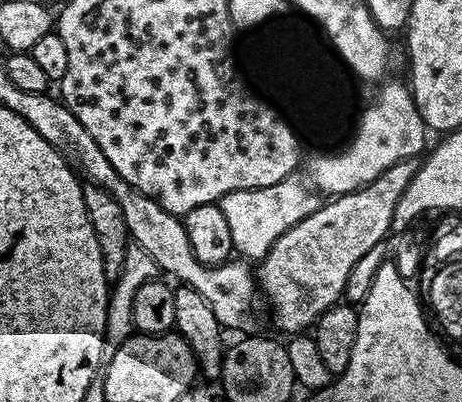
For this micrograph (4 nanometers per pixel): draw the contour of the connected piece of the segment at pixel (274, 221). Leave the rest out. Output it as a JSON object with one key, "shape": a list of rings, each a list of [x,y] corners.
{"shape":[[[291,177],[284,181],[276,181],[276,185],[233,191],[218,200],[219,209],[224,213],[224,217],[228,217],[228,229],[232,229],[235,252],[243,251],[247,255],[243,255],[247,260],[261,261],[268,253],[268,249],[272,249],[280,233],[288,233],[292,225],[316,213],[320,206],[319,192],[303,180],[302,183],[298,177]]]}

